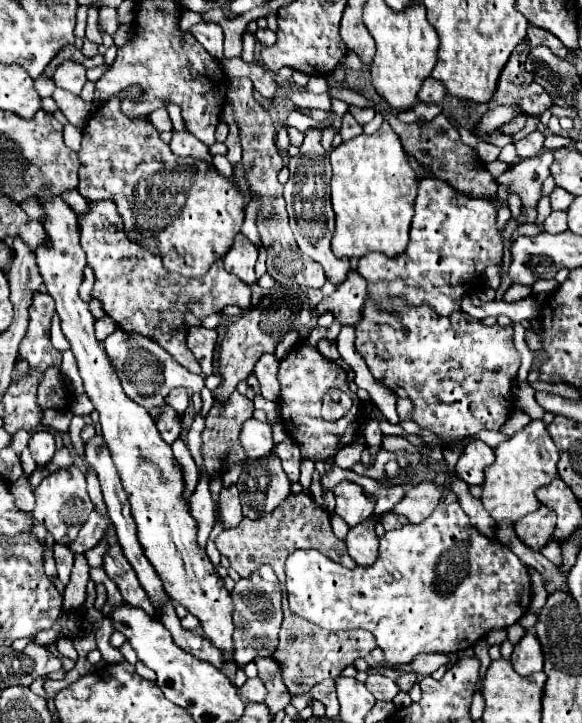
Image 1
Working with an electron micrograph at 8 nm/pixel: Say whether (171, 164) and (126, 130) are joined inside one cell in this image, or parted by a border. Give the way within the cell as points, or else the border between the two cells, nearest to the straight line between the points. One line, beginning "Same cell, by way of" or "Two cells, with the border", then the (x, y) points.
Same cell, by way of (165, 154)

